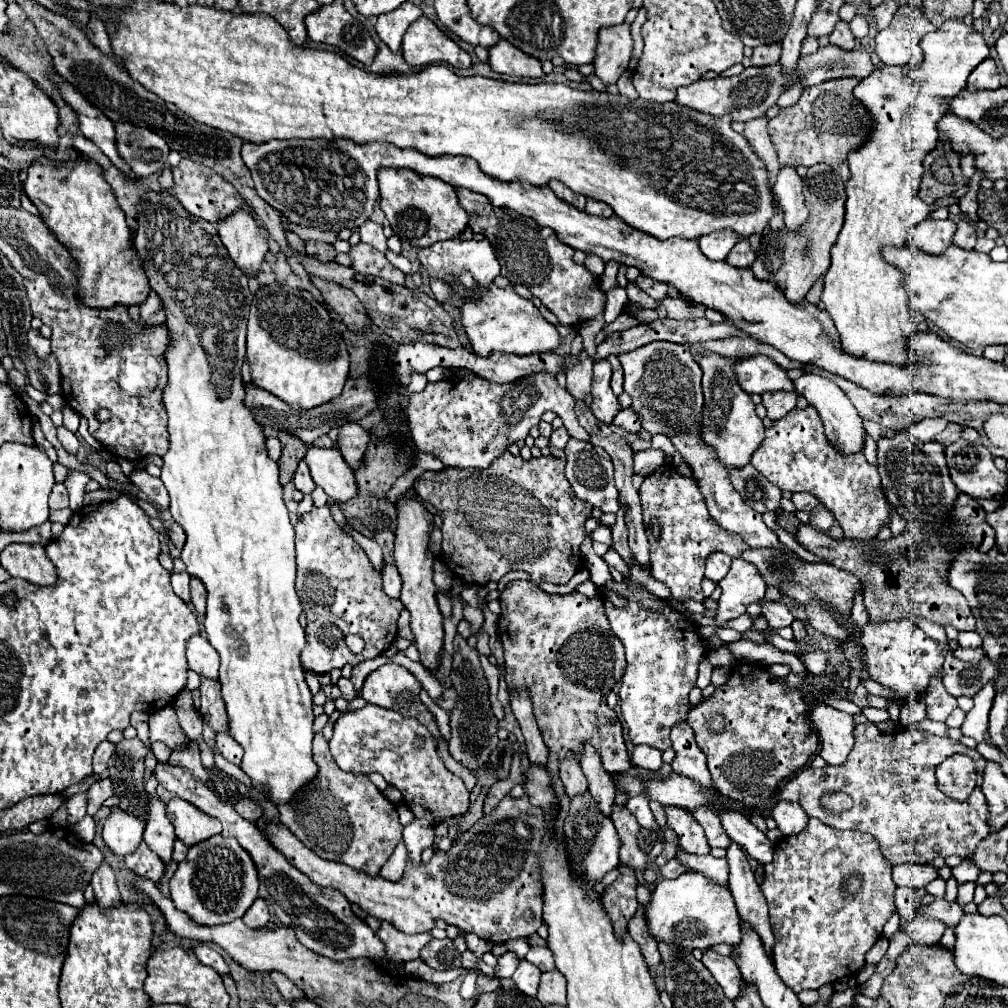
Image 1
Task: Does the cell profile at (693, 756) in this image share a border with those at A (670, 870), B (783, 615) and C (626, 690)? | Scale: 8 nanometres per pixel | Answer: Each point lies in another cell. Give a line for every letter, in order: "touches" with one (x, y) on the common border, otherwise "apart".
A: apart
B: apart
C: touches (671, 728)

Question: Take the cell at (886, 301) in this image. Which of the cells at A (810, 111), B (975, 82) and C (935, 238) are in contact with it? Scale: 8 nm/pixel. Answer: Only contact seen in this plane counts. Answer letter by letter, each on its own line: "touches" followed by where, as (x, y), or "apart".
A: touches (865, 134)
B: touches (973, 70)
C: touches (912, 227)

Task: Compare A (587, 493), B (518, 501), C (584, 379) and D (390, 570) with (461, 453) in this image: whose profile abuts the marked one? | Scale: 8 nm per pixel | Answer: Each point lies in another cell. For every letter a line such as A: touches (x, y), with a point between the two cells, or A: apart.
A: touches (580, 439)
B: touches (477, 468)
C: touches (570, 394)
D: apart

